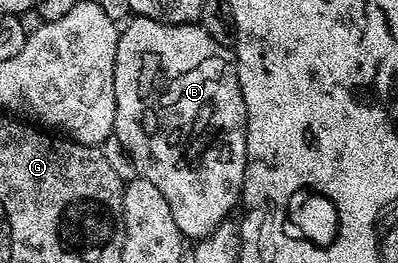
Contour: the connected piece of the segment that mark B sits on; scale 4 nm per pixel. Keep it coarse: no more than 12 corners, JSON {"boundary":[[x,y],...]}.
{"boundary":[[198,22],[119,33],[114,139],[184,238],[236,211],[247,111]]}

